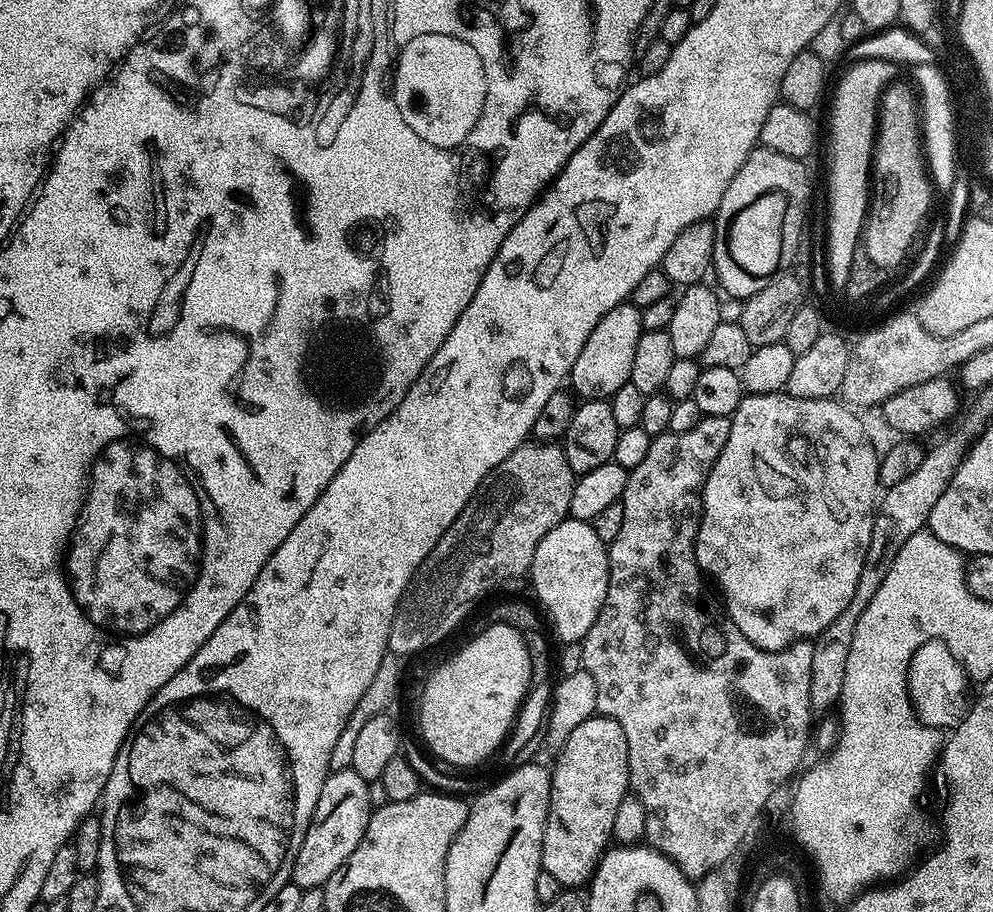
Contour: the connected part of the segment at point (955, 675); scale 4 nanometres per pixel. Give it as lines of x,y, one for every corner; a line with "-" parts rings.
930,639
915,651
908,667
908,696
916,717
932,728
948,730
960,724
971,707
968,698
967,669
956,658
951,645
944,640

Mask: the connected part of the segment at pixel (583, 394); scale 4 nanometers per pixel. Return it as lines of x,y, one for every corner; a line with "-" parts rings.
625,302
614,306
614,310
610,310
610,314
606,314
602,318
602,322
598,322
598,326
594,326
594,330
590,330
590,338
586,338
586,346
582,346
582,354
578,354
570,377
571,391
581,401
608,400
618,390
622,390
624,384
629,383
630,370
634,366
634,346
638,346
638,338
644,331
640,314
641,309
637,308
635,304

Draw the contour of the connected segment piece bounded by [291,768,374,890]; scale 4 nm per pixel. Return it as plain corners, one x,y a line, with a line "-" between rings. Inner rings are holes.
351,768
328,773
322,794
318,794
318,806
314,806
310,826
294,858
291,883
301,890
323,888
330,874
346,864
350,854
354,854
358,842
362,842
362,834
366,834
368,820
374,811
367,794
368,783
369,781
358,778
358,774

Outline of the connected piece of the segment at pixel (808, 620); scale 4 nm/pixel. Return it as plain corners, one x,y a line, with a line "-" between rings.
782,391
745,395
744,401
730,418
730,438
726,438
726,446
722,446
722,454
718,454
704,483
704,509
700,512
700,529
696,535
696,563
705,577
720,587
726,615
734,622
734,626
738,626
738,630
742,630
742,634
746,634
750,642
754,642
754,646
777,652
798,640
815,638
822,630
826,630
826,626
830,626
830,622
834,622
834,618
838,618
838,614
842,614
842,610
846,610
850,598
854,598
854,590
862,574
862,562
866,562
866,550
870,550
870,534
874,530
880,484
878,448
876,452
863,422
855,415
859,416
849,405
836,398
803,400

